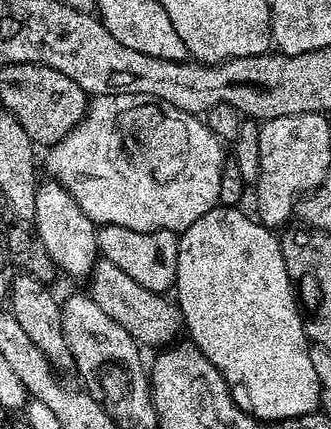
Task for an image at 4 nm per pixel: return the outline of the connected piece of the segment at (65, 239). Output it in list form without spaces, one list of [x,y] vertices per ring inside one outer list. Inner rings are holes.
[[[46,179],[39,184],[32,229],[47,249],[47,254],[52,255],[52,263],[59,271],[70,277],[89,278],[95,263],[100,260],[98,229],[59,181]]]

